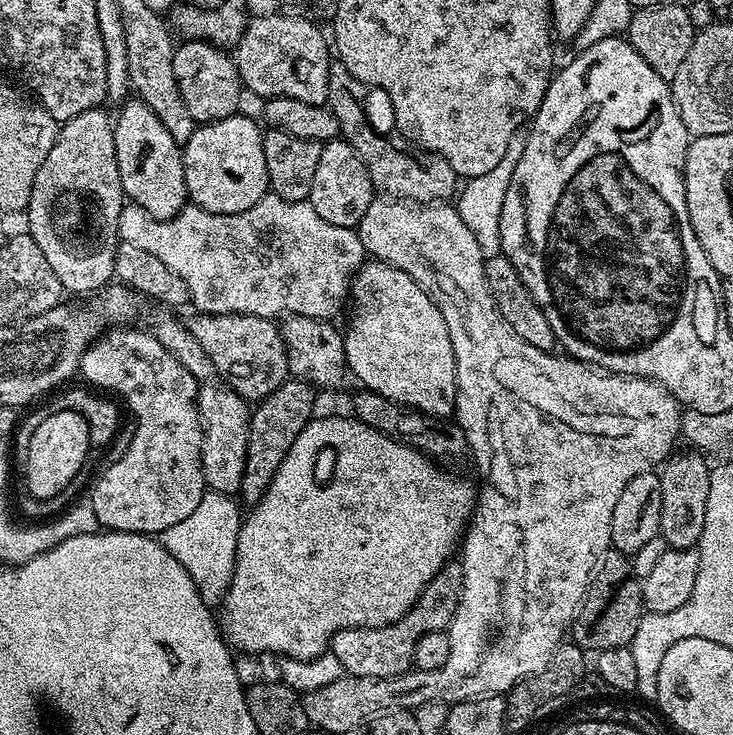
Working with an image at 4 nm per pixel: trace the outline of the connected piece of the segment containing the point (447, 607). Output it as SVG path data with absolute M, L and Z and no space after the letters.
M449 562L428 583L426 590L422 590L422 594L416 599L414 606L410 606L410 610L406 614L402 614L402 618L398 618L398 622L387 624L386 626L378 626L377 628L347 628L346 630L338 630L338 634L334 634L332 639L330 651L334 654L334 658L338 658L338 662L342 662L344 671L349 676L357 676L358 678L402 676L413 667L414 646L418 646L418 638L422 638L422 634L442 632L447 629L449 622L451 622L458 610L458 602L460 601L463 585L463 567L459 563Z

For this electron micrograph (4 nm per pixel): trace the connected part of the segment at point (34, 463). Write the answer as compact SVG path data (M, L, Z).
M58 410L41 415L38 426L28 435L28 453L24 456L24 484L36 500L52 500L76 480L76 475L88 460L88 451L94 448L90 426L82 414L74 410Z

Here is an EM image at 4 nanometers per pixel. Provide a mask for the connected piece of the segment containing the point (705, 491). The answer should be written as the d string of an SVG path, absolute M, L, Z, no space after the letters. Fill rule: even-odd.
M685 451L669 455L658 472L662 486L660 536L668 548L695 549L700 542L702 526L706 526L706 498L710 498L710 464L699 451Z

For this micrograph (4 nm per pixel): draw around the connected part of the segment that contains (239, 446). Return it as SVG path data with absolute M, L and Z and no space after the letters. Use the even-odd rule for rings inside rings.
M204 382L200 384L200 392L196 395L196 405L200 415L200 425L204 431L202 438L202 470L204 471L205 485L211 491L236 494L240 491L242 482L242 470L246 466L246 454L248 453L248 427L250 426L249 401L244 400L233 388L224 382Z

